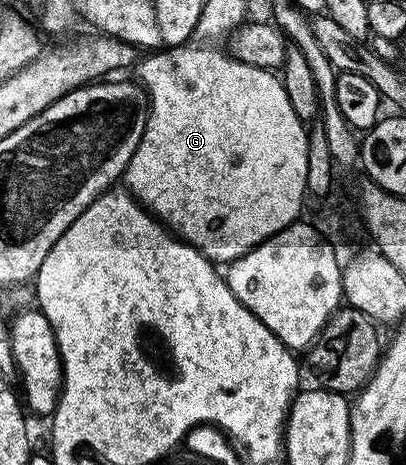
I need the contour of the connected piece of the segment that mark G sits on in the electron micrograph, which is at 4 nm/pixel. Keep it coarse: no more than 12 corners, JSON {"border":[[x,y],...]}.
{"border":[[137,63],[125,189],[211,264],[299,221],[307,127],[273,70]]}

